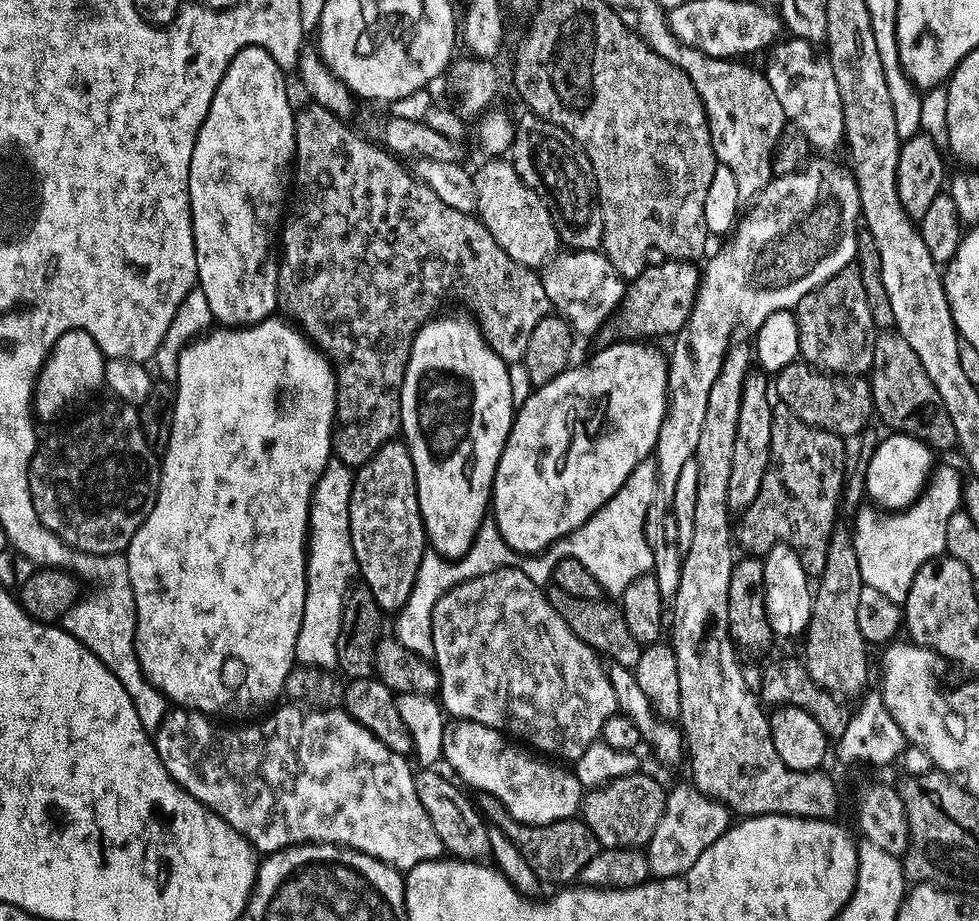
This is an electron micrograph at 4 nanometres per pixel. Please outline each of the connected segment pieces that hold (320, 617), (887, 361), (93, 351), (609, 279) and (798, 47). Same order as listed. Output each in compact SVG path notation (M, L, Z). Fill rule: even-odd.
M335 458L329 459L326 470L316 483L308 511L308 577L306 578L306 606L302 610L302 626L296 639L296 664L336 668L338 658L338 630L342 622L344 598L353 583L352 575L357 575L356 555L352 553L350 538L350 494L352 493L353 469Z
M884 330L877 335L874 342L870 387L875 415L884 419L888 430L912 436L933 450L956 448L954 422L950 422L950 413L946 410L946 405L938 395L938 390L934 390L934 382L930 382L910 342L906 342L906 338L902 338L895 330Z
M81 328L62 334L58 342L54 342L42 370L36 376L36 388L32 392L35 419L56 420L66 415L79 400L86 399L91 392L103 389L105 359L98 342L94 342L94 338L90 338L90 334Z
M565 251L557 255L543 269L542 279L548 295L549 305L558 310L577 333L588 336L596 332L619 309L624 299L626 281L614 270L614 266L603 254L603 251L573 252Z
M784 38L772 45L768 56L766 75L770 90L778 97L787 123L798 126L806 134L809 145L817 153L832 154L845 143L842 98L838 98L838 82L834 82L834 70L827 59L816 57L813 41Z

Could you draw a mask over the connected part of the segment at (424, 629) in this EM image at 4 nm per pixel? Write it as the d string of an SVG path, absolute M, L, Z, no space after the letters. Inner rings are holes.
M485 519L484 525L478 530L470 550L466 550L464 556L459 556L457 560L447 560L444 556L439 556L434 551L425 551L422 562L418 566L418 574L414 578L414 586L410 590L410 598L406 598L406 606L402 606L400 611L395 613L396 632L394 639L402 642L406 650L414 650L414 654L425 658L434 657L434 638L432 637L432 611L442 598L454 586L466 582L470 578L478 578L482 574L490 574L498 570L502 565L508 566L513 563L514 556L496 528L496 521Z

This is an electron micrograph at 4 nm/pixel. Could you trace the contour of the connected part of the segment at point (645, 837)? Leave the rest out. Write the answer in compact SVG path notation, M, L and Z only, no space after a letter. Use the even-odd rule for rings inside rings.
M641 770L629 776L619 776L613 780L607 780L599 788L585 791L582 796L579 815L594 834L594 838L600 843L601 849L606 848L636 848L643 849L653 837L657 829L658 821L665 812L665 798L667 787L663 787L654 777L647 776L647 771Z

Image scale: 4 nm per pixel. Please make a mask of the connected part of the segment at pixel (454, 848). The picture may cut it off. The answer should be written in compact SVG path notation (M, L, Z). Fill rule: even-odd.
M425 767L415 773L414 790L418 790L418 802L422 802L422 810L430 814L430 822L434 825L438 838L442 838L445 853L449 857L483 861L490 853L490 826L474 803L473 797L471 800L467 796L469 793L455 779L447 780L438 771L435 767Z

